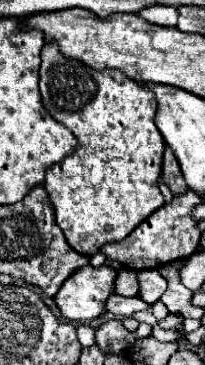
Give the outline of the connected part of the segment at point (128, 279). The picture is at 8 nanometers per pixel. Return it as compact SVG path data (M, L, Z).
M130 270L118 272L118 276L114 280L114 294L120 294L120 296L136 296L138 294L136 272L130 272Z

